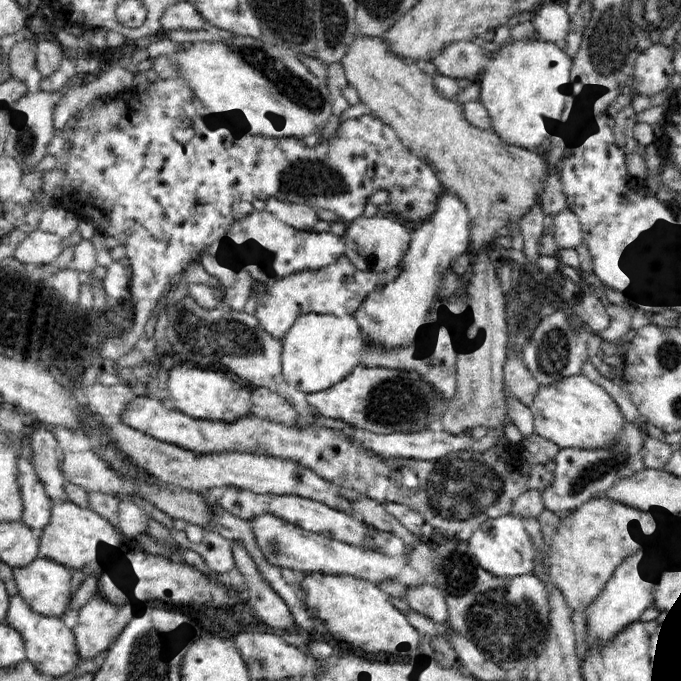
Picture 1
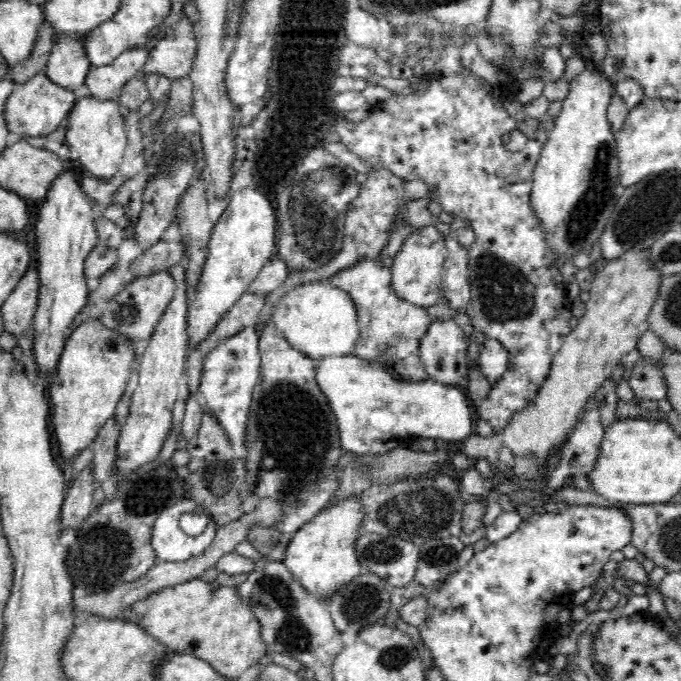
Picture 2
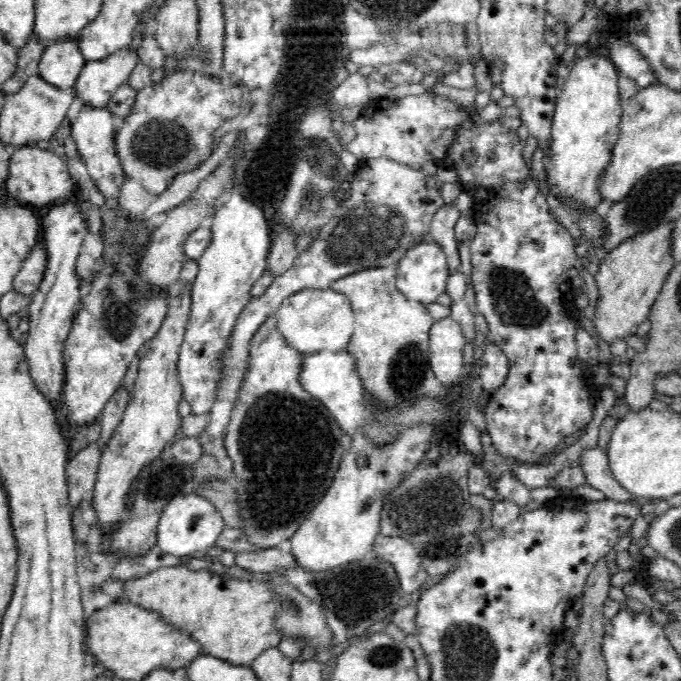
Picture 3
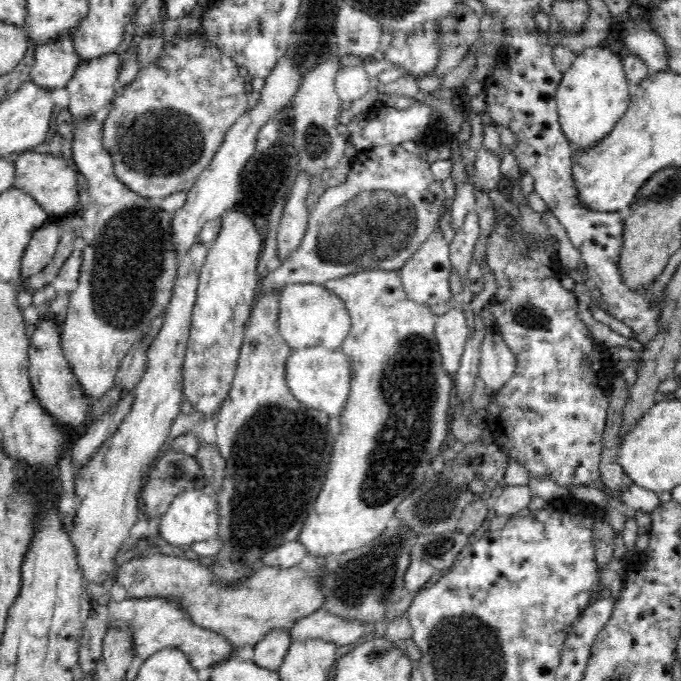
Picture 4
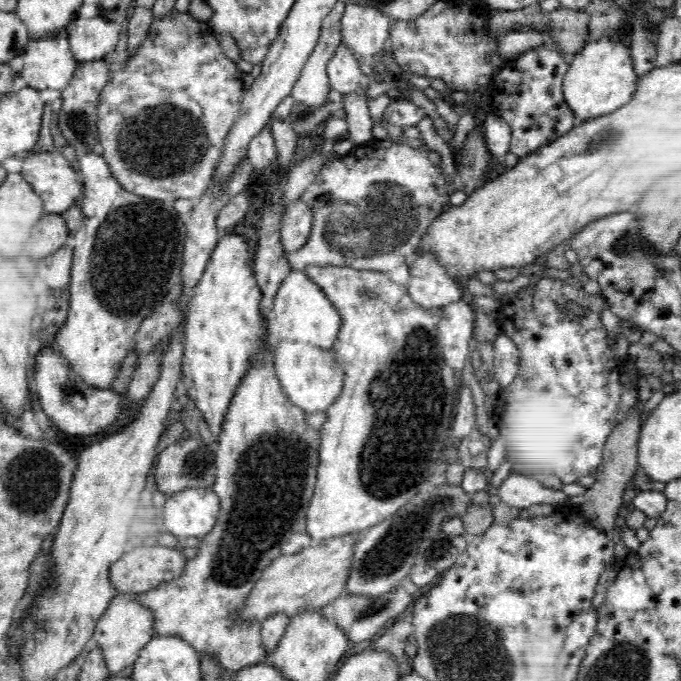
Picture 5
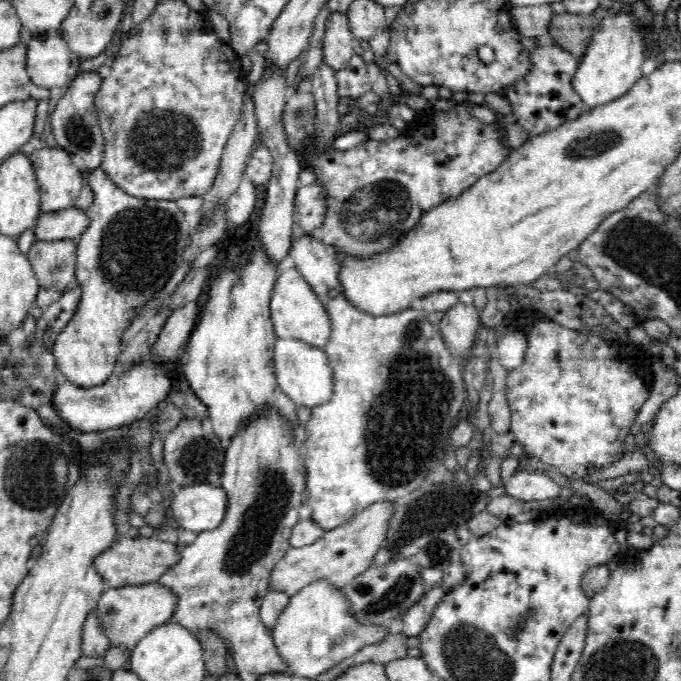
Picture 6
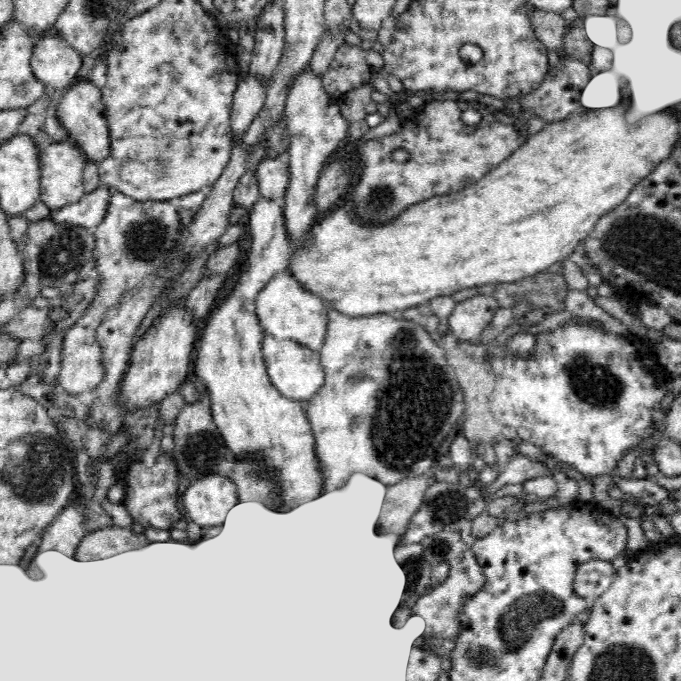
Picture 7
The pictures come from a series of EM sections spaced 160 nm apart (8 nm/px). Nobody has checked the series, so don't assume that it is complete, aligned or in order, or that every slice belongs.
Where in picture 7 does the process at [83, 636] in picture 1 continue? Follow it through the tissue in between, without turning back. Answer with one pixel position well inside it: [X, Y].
[62, 167]

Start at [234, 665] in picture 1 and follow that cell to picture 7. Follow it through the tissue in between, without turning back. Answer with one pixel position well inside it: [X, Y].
[13, 172]

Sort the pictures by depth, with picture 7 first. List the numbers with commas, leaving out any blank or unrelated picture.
7, 6, 5, 4, 3, 2, 1

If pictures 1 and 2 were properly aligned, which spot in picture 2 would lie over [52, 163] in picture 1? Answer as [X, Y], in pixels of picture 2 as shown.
[453, 21]

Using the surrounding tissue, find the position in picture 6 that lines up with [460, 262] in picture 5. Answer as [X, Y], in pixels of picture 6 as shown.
[460, 262]

